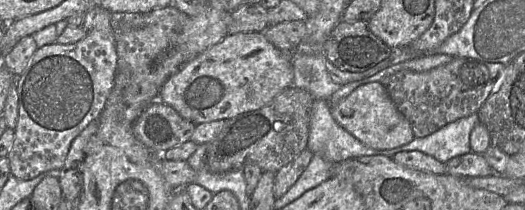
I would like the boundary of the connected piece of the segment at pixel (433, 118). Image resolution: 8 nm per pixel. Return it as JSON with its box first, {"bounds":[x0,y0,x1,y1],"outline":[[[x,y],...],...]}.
{"bounds":[380,57,506,138],"outline":[[[455,57],[447,64],[424,72],[400,71],[380,82],[398,111],[410,124],[416,138],[426,137],[445,125],[477,113],[501,83],[506,71],[502,63]]]}

